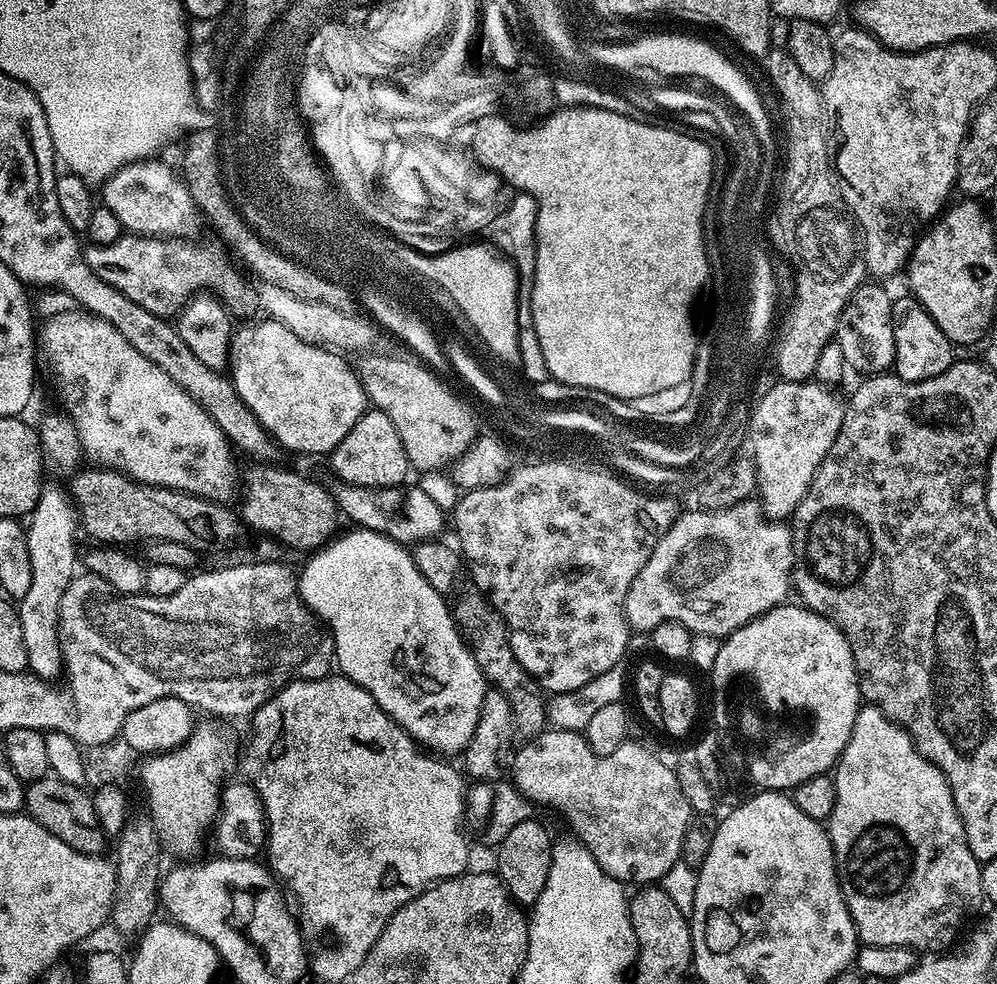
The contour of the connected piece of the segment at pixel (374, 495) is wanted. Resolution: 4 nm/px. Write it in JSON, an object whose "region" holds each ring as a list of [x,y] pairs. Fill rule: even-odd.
{"region":[[[337,483],[334,488],[336,507],[352,519],[357,528],[374,530],[386,538],[405,546],[432,542],[444,528],[446,512],[419,486],[397,486],[394,488],[366,488]]]}

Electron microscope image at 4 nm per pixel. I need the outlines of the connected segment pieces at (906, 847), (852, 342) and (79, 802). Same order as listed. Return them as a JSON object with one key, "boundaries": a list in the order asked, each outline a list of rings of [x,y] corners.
{"boundaries":[[[[865,703],[854,718],[850,742],[846,742],[836,761],[834,779],[836,801],[826,827],[836,859],[836,877],[857,937],[864,944],[906,946],[917,954],[936,954],[947,949],[976,900],[981,899],[981,861],[974,858],[966,842],[944,775],[916,749],[901,724],[882,714],[880,708]]],[[[861,283],[840,311],[834,343],[840,347],[845,365],[860,374],[884,374],[895,365],[894,334],[892,330],[893,297],[883,288],[883,283]]],[[[50,774],[42,779],[31,781],[25,787],[24,810],[32,817],[32,820],[42,825],[56,838],[61,839],[71,849],[88,855],[101,855],[106,836],[103,829],[99,827],[92,799],[89,793],[86,794],[84,791],[85,789]]]]}

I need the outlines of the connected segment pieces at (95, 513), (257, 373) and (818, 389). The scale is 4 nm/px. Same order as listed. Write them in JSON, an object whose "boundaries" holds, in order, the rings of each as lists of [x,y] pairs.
{"boundaries":[[[[95,466],[89,472],[80,470],[71,477],[70,495],[80,513],[80,524],[93,536],[93,541],[108,546],[132,546],[135,540],[178,542],[187,548],[203,550],[211,544],[228,544],[242,529],[235,511],[223,503],[179,492],[176,488],[159,488],[143,484],[131,476],[107,466]]],[[[260,318],[257,324],[244,324],[235,329],[232,333],[232,343],[230,345],[230,379],[232,385],[238,390],[238,394],[242,398],[242,402],[246,402],[246,406],[250,406],[250,410],[254,414],[254,418],[258,418],[258,422],[265,430],[272,435],[273,440],[281,449],[284,448],[288,452],[305,452],[308,456],[320,456],[323,454],[331,454],[338,446],[338,442],[342,442],[342,438],[346,438],[346,434],[350,434],[350,430],[354,430],[354,422],[358,422],[358,418],[362,418],[362,414],[369,407],[370,401],[367,394],[364,393],[364,387],[360,384],[360,378],[356,374],[356,369],[351,363],[347,364],[343,355],[337,354],[335,351],[329,350],[319,344],[307,344],[298,338],[298,334],[290,334],[290,330],[286,330],[286,326],[277,320]]],[[[780,380],[764,397],[755,401],[747,417],[748,444],[752,447],[750,459],[754,469],[754,488],[758,493],[758,503],[763,515],[769,520],[783,521],[791,517],[792,512],[802,502],[806,490],[816,476],[818,466],[826,458],[830,446],[842,422],[846,407],[843,399],[835,396],[831,387],[812,380]]]]}

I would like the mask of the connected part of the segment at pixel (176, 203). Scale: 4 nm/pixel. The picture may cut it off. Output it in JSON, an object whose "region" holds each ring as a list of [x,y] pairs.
{"region":[[[158,158],[124,164],[101,185],[102,204],[114,213],[121,227],[135,235],[193,239],[202,213],[183,179]]]}

